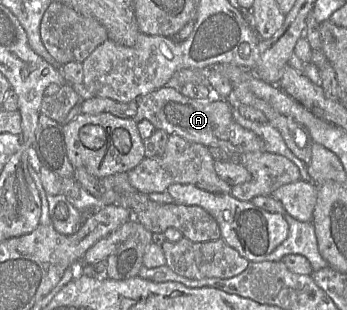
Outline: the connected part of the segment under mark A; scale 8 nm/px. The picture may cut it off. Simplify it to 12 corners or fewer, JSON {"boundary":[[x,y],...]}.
{"boundary":[[174,84],[130,102],[81,100],[83,114],[150,121],[233,155],[264,141],[233,119],[234,102],[196,100]]}

